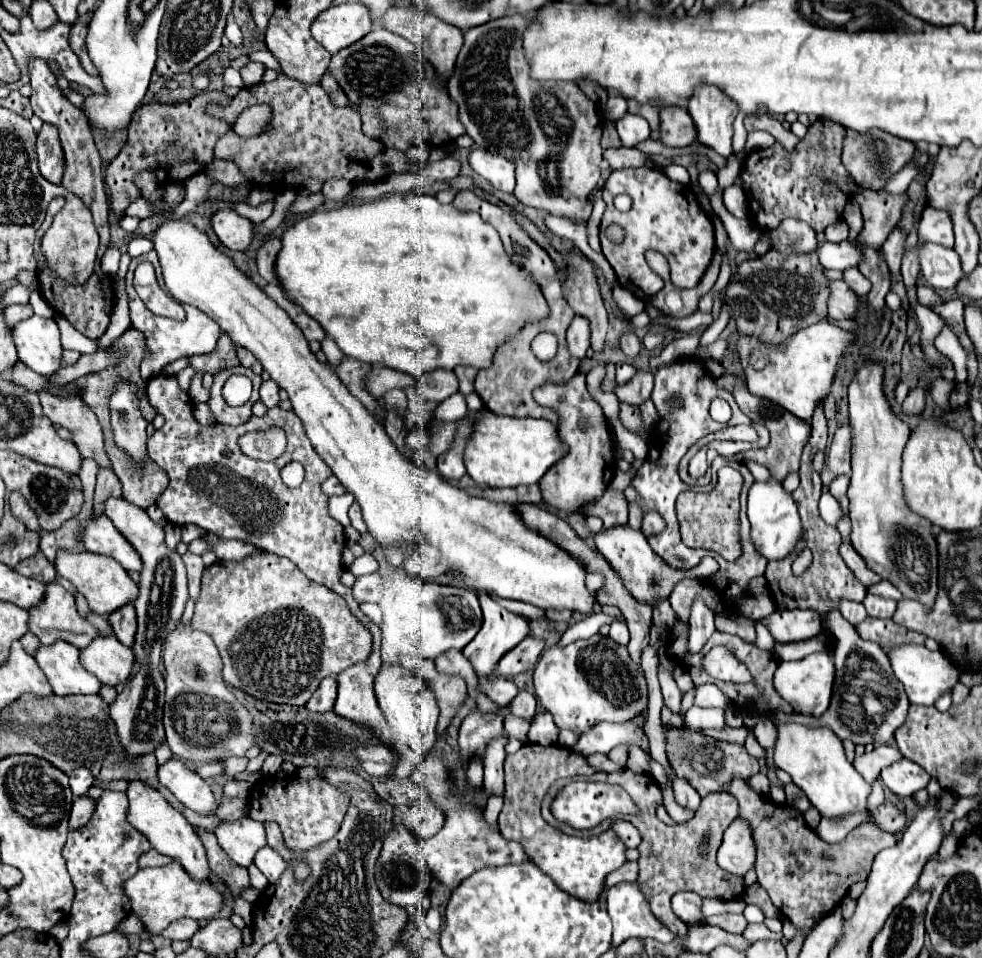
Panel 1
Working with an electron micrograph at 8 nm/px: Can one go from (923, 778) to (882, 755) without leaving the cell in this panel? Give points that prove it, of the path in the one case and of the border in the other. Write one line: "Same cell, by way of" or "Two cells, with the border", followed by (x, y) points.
Two cells, with the border (879, 778), (880, 773), (887, 766), (892, 766), (893, 764), (895, 764), (895, 762), (902, 761), (904, 757)

